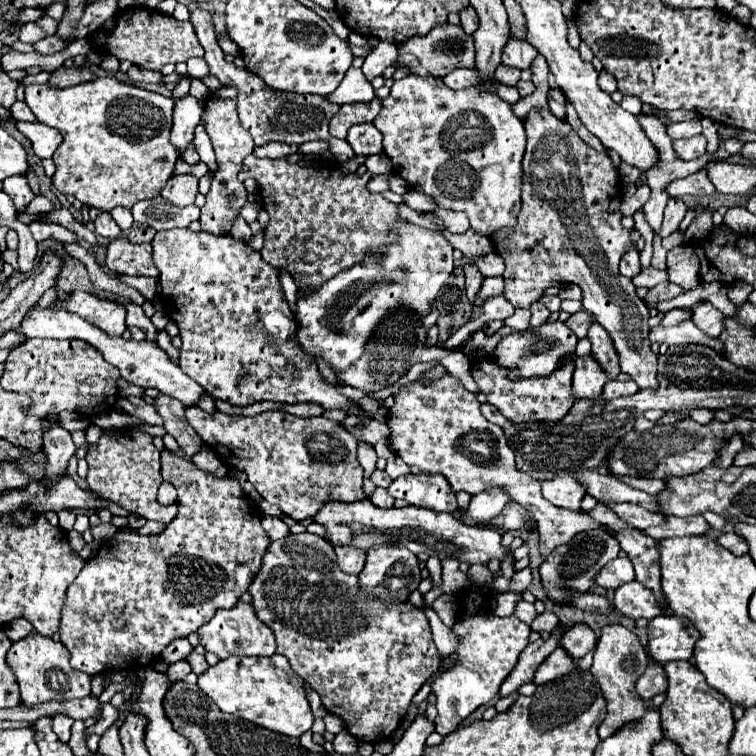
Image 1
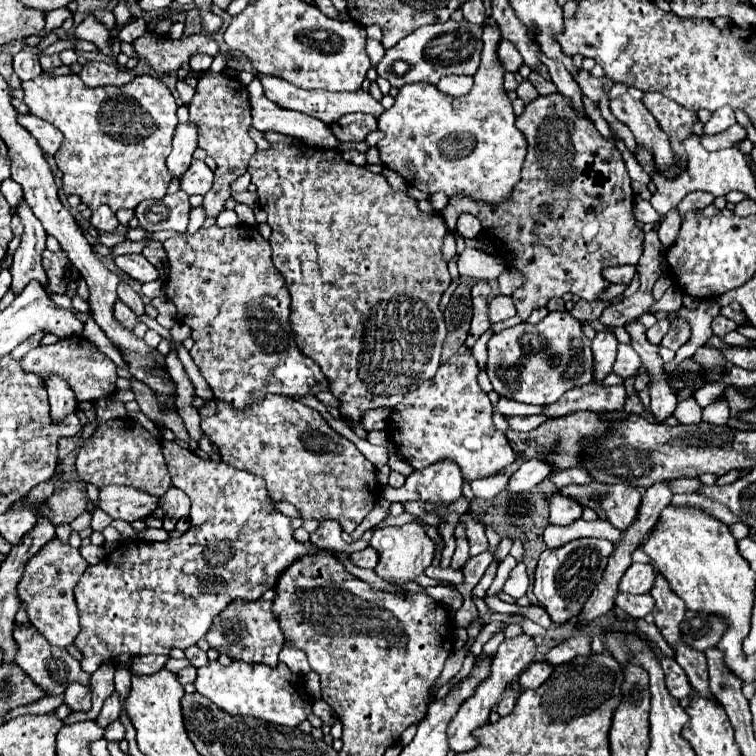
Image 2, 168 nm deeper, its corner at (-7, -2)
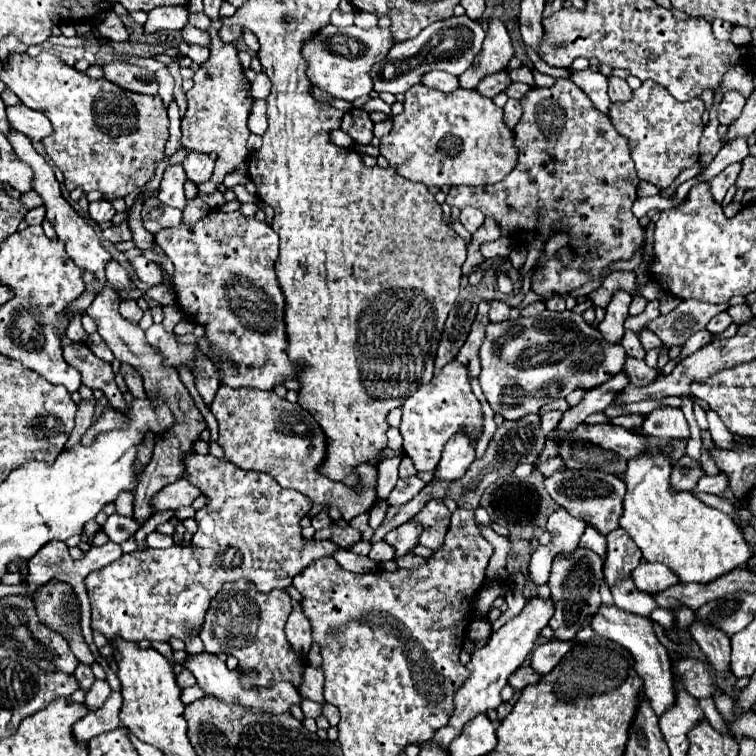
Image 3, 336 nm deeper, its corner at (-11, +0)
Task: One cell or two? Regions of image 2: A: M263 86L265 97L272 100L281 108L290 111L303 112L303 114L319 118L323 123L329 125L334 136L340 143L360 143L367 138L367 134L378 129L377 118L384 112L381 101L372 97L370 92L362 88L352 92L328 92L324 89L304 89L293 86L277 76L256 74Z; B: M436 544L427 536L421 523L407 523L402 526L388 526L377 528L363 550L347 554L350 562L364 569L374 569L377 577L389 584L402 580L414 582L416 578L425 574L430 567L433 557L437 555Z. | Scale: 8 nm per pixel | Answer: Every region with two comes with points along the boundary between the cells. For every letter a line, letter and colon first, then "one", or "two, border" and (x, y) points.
A: two, border (376, 118), (370, 113), (350, 112), (344, 113), (328, 124)
B: two, border (368, 545), (377, 554), (374, 568)

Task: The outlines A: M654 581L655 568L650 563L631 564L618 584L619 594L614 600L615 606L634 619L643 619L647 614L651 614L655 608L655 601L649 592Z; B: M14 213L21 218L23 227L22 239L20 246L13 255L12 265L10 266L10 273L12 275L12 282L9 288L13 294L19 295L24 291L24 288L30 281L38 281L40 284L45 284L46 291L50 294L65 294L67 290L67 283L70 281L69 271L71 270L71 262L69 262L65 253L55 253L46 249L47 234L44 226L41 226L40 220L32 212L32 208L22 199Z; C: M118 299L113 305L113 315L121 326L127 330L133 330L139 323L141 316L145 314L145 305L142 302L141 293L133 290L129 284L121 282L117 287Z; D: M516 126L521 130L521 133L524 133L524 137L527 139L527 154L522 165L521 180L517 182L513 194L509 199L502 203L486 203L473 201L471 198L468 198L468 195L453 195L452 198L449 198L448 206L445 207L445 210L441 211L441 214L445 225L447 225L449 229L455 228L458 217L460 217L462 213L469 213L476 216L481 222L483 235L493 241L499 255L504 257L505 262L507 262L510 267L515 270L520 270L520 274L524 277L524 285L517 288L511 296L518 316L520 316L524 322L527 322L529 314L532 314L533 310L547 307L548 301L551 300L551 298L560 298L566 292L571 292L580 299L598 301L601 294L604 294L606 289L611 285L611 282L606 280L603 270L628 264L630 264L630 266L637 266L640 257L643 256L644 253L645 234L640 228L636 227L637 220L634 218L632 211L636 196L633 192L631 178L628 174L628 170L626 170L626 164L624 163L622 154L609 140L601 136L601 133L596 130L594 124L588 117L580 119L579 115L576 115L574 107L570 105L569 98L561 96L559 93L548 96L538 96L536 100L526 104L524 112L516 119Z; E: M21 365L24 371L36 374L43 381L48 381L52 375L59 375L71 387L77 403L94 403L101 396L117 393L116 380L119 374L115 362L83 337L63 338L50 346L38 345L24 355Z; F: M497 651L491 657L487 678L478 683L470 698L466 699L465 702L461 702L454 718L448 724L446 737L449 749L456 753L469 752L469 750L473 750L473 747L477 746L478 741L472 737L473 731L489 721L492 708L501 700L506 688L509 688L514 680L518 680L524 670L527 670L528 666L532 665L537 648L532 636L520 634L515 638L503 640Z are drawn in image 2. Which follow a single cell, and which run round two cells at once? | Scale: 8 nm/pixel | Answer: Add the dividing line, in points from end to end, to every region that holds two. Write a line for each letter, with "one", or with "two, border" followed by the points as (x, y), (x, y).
A: two, border (619, 592), (634, 593), (648, 593)
B: two, border (46, 250), (41, 256), (41, 265), (47, 275), (46, 284)
C: two, border (118, 299), (129, 307), (136, 315), (138, 321)
D: one
E: one
F: one

